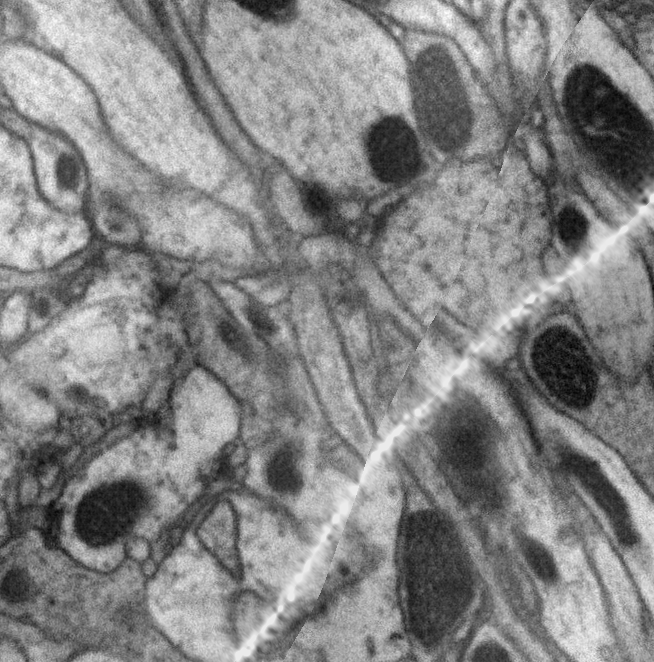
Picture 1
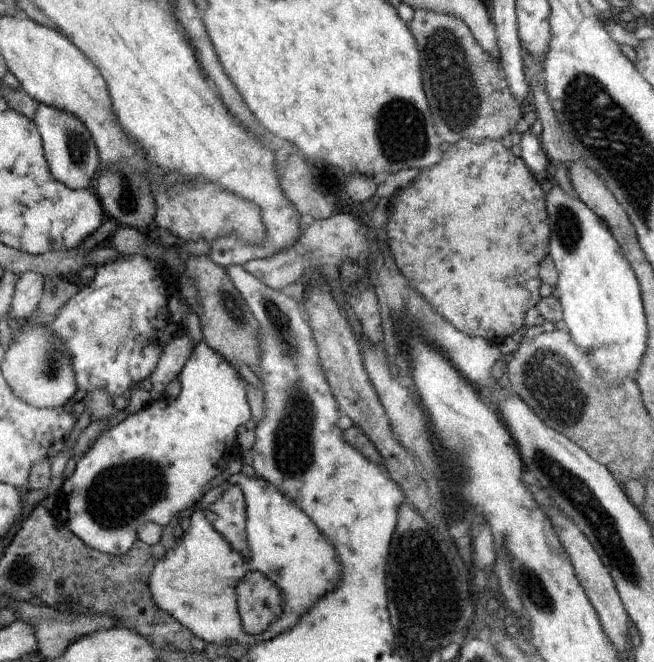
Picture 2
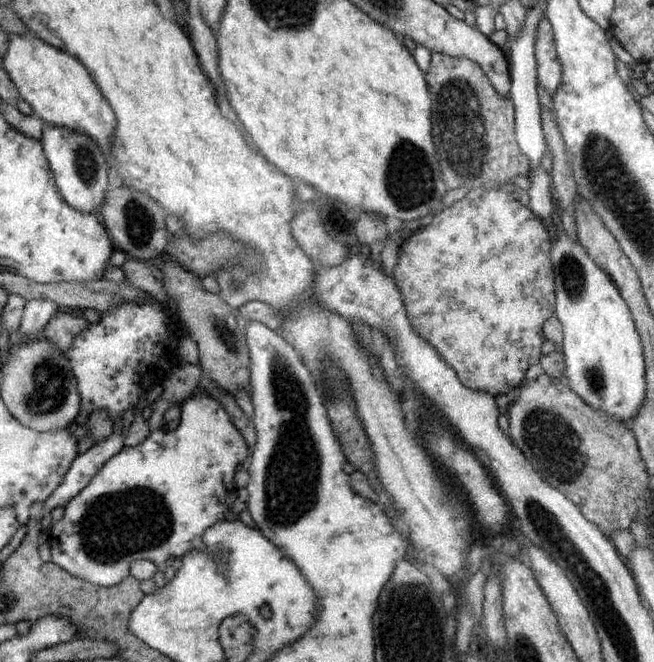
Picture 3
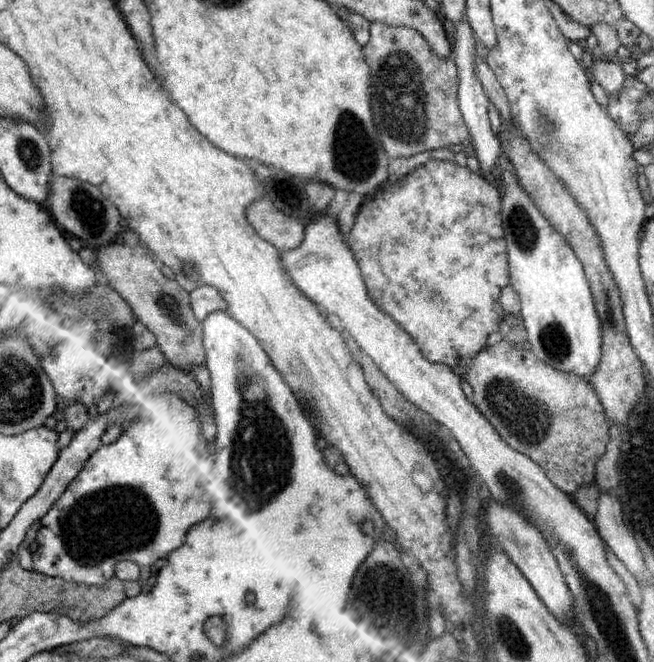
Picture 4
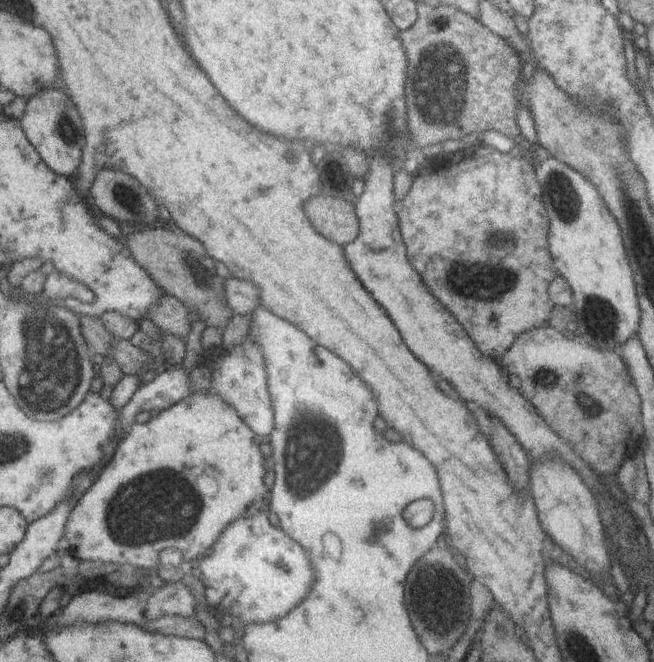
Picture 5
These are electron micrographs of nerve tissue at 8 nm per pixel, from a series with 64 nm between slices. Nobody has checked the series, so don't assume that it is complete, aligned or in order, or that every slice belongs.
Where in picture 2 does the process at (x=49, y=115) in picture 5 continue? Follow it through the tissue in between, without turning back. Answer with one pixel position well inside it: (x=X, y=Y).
(x=71, y=154)

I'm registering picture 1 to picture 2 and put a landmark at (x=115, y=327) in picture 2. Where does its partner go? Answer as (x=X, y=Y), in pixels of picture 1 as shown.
(x=104, y=345)

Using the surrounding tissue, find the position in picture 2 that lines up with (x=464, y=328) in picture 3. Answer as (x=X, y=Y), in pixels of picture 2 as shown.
(x=459, y=276)

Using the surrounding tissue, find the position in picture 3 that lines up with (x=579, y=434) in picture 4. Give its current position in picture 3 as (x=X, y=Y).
(x=614, y=471)

